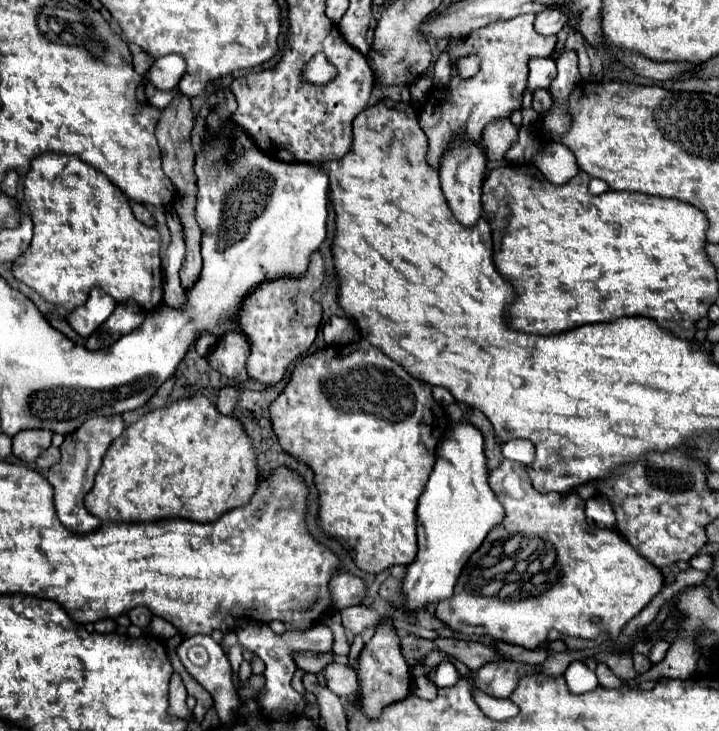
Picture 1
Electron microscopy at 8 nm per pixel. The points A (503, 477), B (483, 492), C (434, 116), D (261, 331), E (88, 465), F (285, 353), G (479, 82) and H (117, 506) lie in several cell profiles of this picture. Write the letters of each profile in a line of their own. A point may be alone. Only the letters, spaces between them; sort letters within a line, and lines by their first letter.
A
B
C G
D F
E
H

